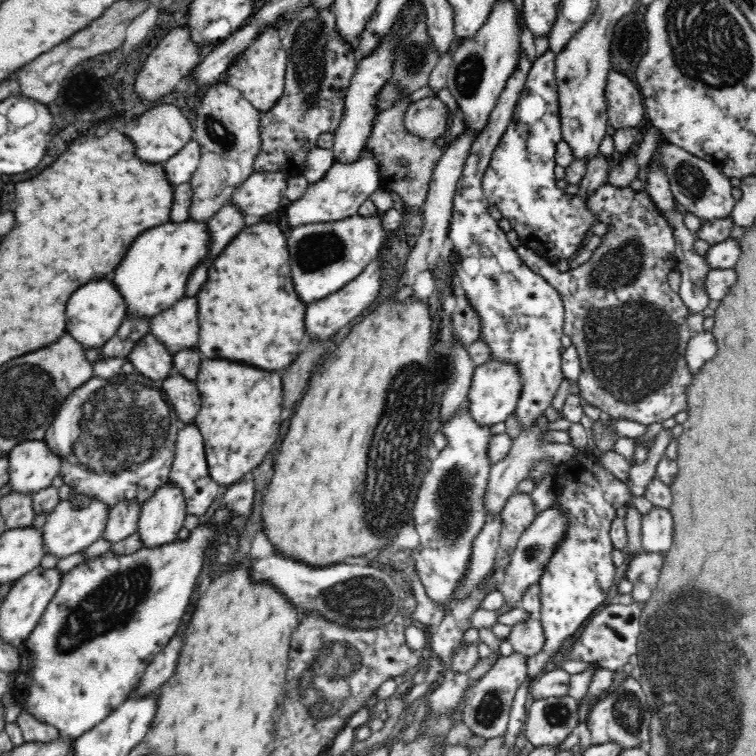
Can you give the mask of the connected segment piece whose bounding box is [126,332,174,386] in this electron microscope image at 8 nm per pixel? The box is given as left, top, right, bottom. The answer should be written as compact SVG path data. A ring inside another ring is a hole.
M152 333L144 335L126 357L136 373L161 386L172 373L173 354Z

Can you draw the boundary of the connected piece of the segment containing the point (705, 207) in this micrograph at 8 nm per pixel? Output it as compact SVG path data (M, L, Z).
M671 143L660 150L659 160L669 174L675 200L686 210L686 213L691 213L702 222L718 222L731 218L737 202L730 193L733 186L730 184L729 177L710 164L710 161L689 154Z

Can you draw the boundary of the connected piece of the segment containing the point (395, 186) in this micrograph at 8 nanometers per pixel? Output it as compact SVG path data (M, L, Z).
M404 98L404 102L392 106L390 110L380 111L368 140L368 150L376 159L380 171L381 186L389 192L394 192L404 209L413 206L422 207L428 194L434 167L445 151L436 146L434 140L423 140L406 129L404 120L408 108L409 100Z

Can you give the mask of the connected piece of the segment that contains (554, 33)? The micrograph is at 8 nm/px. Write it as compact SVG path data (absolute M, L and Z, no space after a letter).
M557 14L554 26L548 37L538 37L535 40L536 56L534 60L540 58L546 51L550 50L554 56L560 54L570 39L584 26L583 22L570 22L562 14Z

